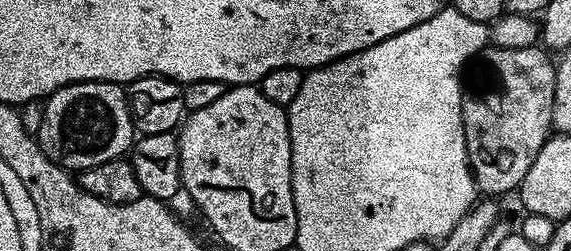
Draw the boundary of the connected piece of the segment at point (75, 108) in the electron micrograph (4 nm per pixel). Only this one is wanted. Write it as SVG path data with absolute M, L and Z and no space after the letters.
M69 83L54 91L43 104L42 124L35 136L37 144L52 163L58 163L70 173L80 173L103 162L120 159L135 142L135 128L133 118L129 116L129 100L124 86L115 83Z

